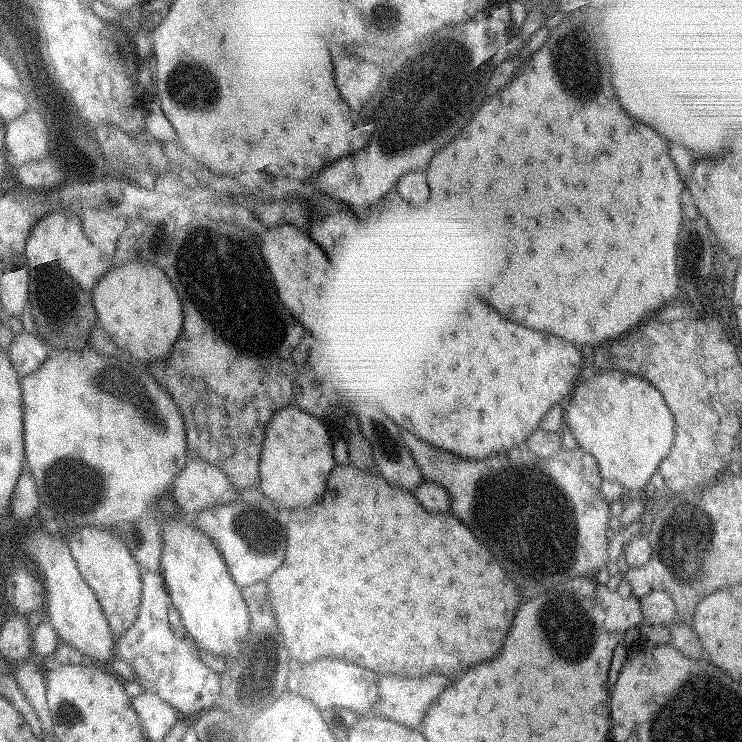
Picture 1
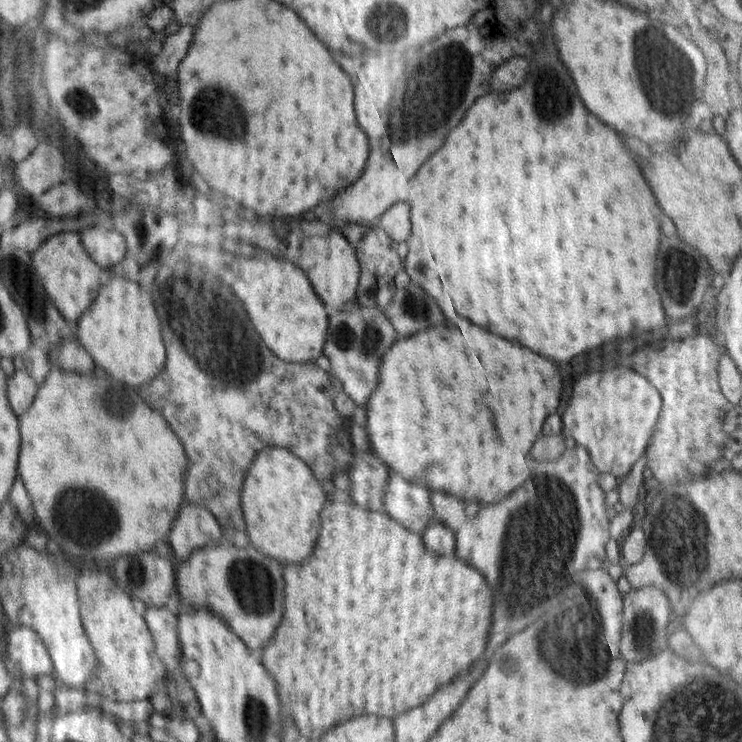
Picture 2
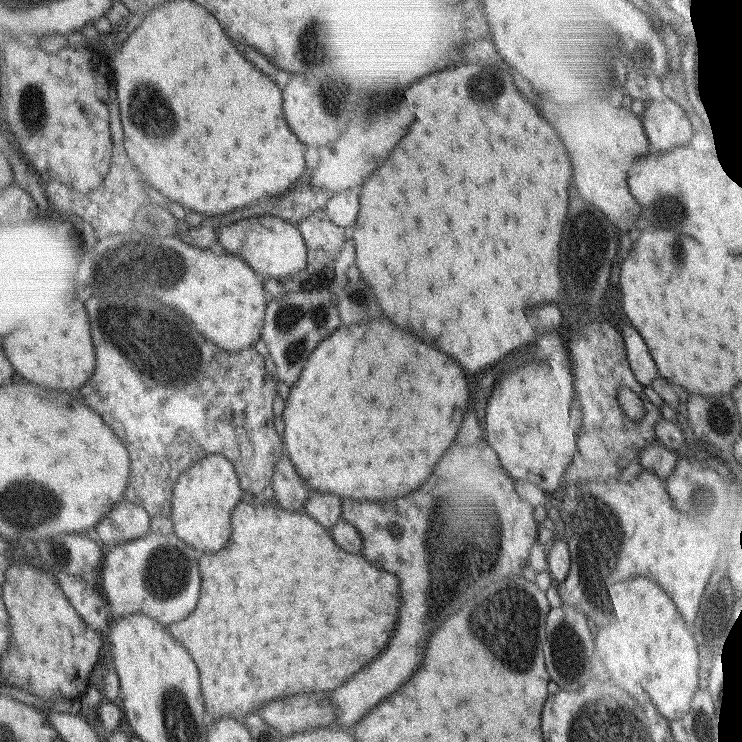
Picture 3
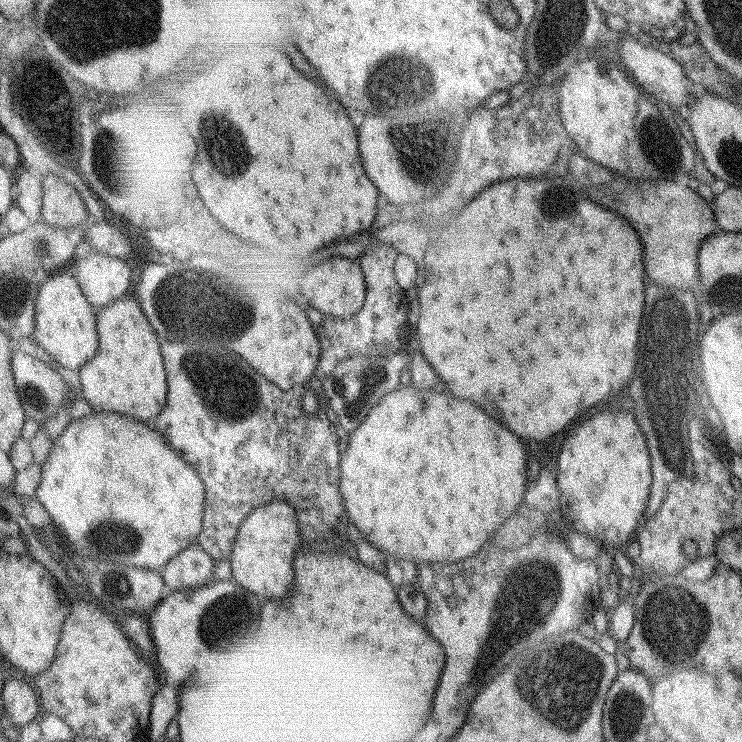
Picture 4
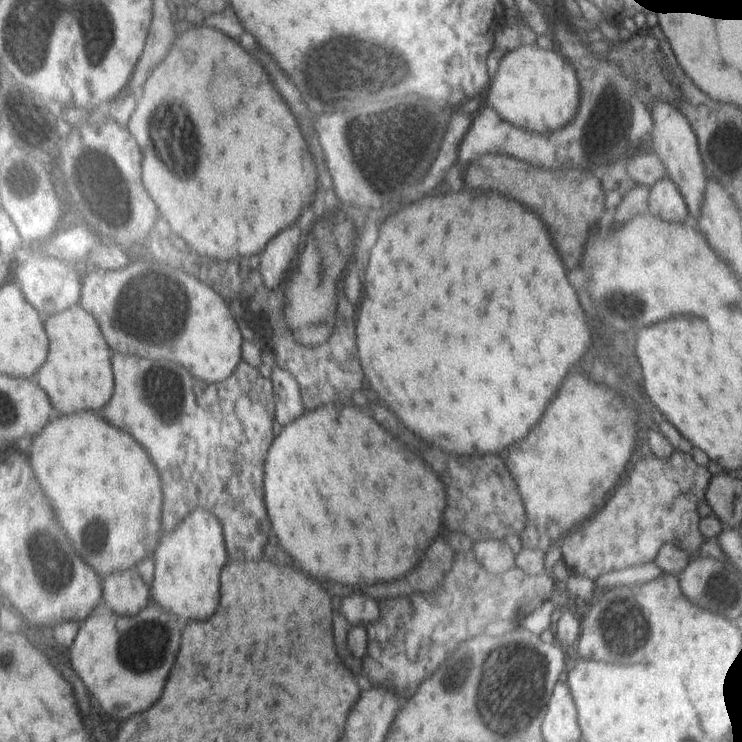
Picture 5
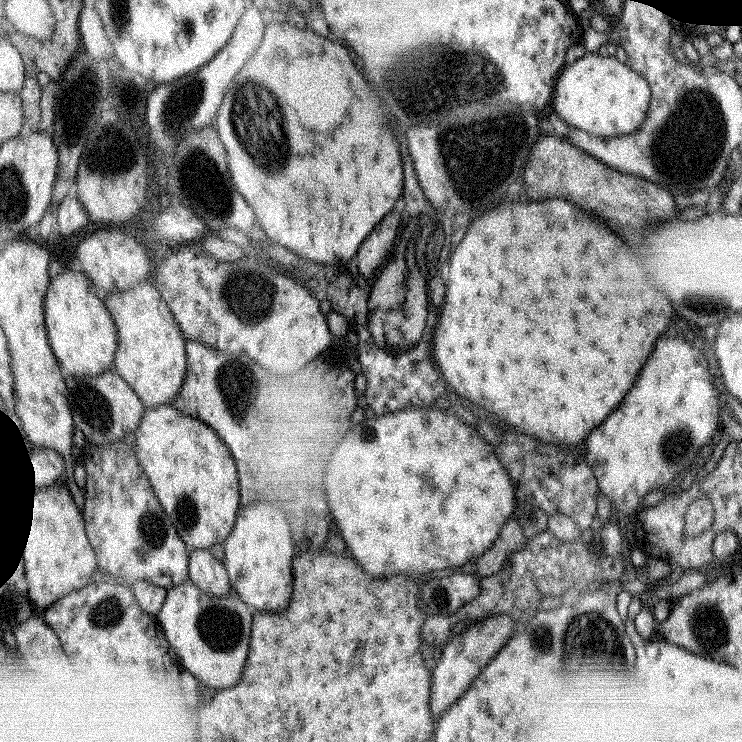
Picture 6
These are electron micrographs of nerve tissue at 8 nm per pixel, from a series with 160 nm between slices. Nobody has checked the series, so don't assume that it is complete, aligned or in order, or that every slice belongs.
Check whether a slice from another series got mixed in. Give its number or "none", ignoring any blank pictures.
none

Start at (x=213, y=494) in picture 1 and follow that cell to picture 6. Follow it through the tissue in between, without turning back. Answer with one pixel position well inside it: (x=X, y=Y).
(x=206, y=572)

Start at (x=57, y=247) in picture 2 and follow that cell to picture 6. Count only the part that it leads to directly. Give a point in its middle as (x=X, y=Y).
(x=82, y=332)

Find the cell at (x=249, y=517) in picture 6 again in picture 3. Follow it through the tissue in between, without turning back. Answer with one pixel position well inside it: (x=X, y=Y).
(x=203, y=502)

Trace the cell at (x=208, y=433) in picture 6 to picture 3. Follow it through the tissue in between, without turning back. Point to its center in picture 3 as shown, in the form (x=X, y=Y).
(x=35, y=458)

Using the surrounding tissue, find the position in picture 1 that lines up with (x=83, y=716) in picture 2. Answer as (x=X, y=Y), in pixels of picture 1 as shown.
(x=77, y=670)

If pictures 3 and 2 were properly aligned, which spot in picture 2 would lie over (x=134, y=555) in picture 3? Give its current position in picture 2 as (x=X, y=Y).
(x=206, y=574)

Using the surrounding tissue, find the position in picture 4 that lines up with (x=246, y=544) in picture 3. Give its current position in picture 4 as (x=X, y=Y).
(x=320, y=587)

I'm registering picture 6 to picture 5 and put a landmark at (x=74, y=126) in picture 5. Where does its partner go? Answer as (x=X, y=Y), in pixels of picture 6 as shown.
(x=165, y=100)

